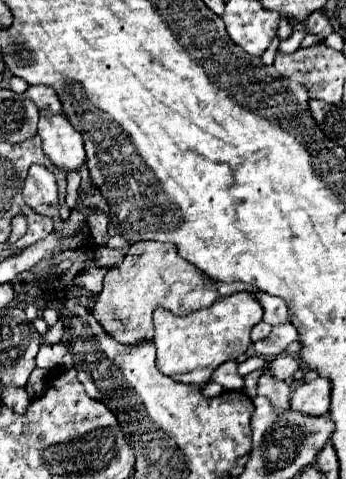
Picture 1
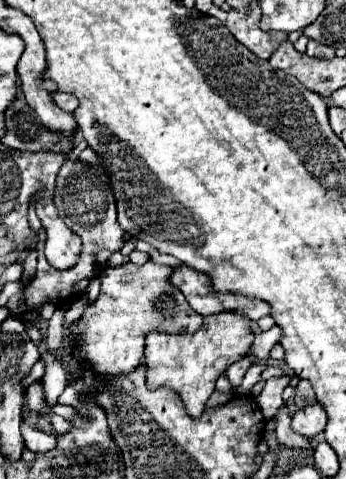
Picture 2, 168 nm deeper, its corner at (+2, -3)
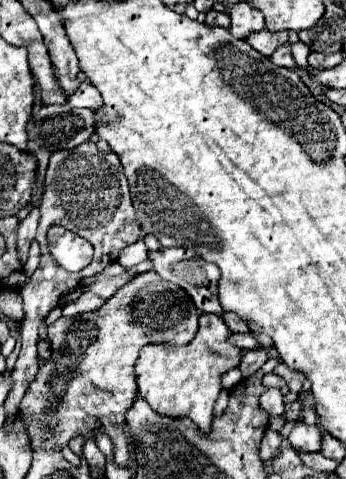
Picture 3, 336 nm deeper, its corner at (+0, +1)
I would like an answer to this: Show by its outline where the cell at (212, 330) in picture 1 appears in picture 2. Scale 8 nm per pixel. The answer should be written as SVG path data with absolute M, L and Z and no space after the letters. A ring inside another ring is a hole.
M218 312L218 314L210 314L204 316L202 326L194 332L194 334L166 334L166 332L150 332L150 336L146 336L146 354L144 354L144 364L148 366L146 370L146 384L148 388L158 388L158 386L168 386L172 388L184 402L188 414L192 418L198 418L202 414L202 410L206 408L208 398L214 392L216 380L220 374L224 374L224 370L234 364L236 360L240 360L242 356L248 354L248 348L254 340L254 332L250 330L252 320L248 320L246 316L238 314L238 312Z

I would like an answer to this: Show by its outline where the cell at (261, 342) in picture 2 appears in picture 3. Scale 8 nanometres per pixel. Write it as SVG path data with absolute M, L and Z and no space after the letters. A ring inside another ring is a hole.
M248 332L248 334L232 334L232 336L228 338L228 342L234 344L234 346L238 346L240 350L254 350L254 348L260 346L252 332Z

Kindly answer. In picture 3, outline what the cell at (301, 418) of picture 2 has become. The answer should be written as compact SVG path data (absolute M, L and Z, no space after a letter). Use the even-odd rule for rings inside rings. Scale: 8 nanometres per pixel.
M300 420L294 424L288 442L296 452L320 452L320 438L322 434L318 426L308 426Z

